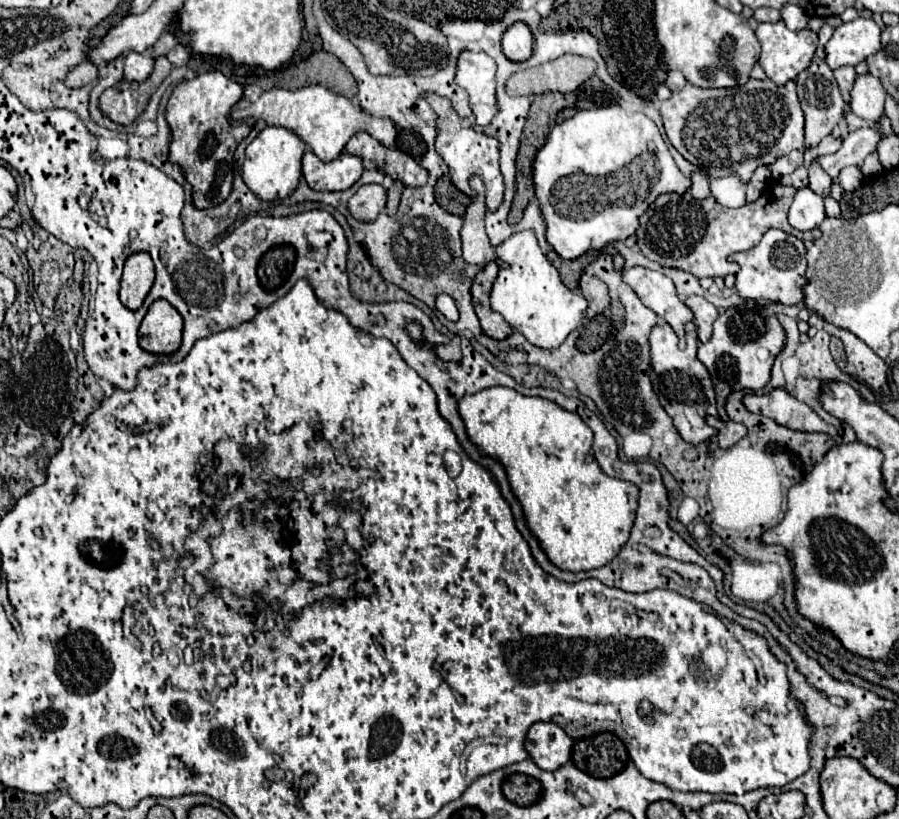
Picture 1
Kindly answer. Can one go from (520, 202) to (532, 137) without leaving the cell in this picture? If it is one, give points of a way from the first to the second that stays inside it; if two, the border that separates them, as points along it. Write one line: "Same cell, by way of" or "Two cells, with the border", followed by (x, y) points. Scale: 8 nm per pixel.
Same cell, by way of (525, 170)

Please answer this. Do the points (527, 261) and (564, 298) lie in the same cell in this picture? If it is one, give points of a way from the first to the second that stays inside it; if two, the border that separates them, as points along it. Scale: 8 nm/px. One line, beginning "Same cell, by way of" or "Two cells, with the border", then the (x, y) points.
Same cell, by way of (540, 271)

